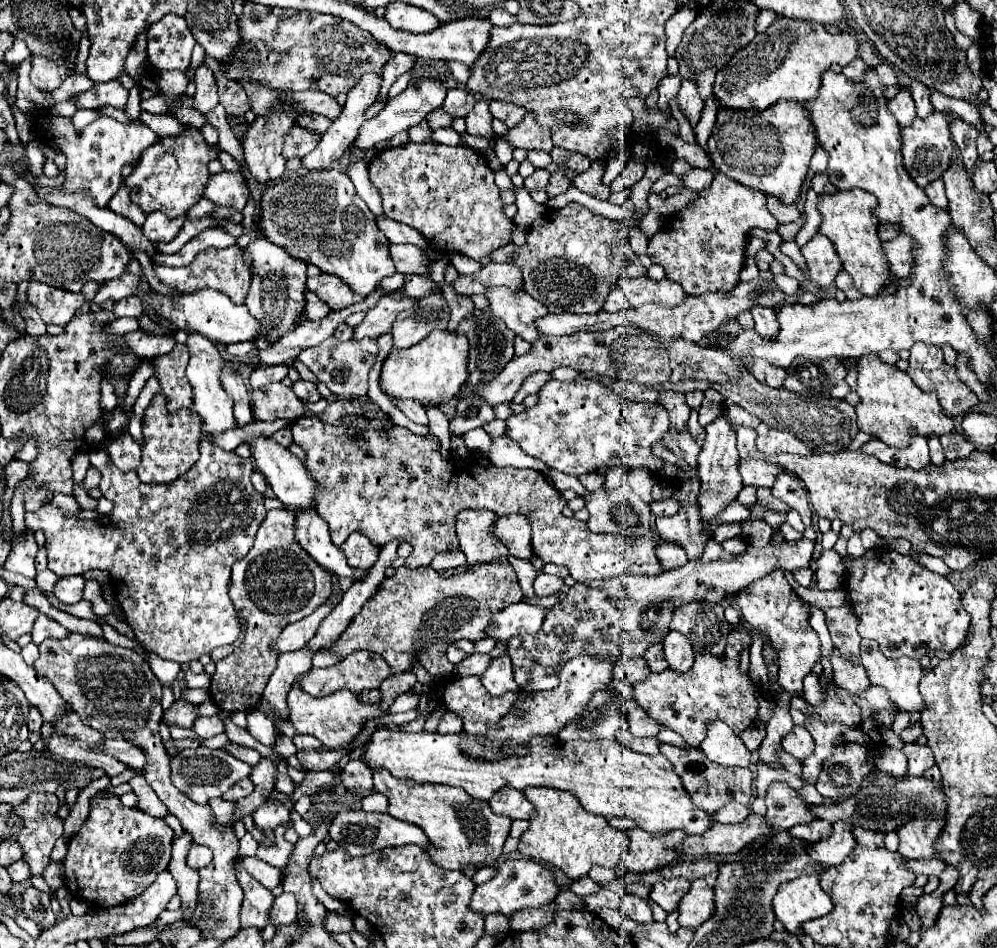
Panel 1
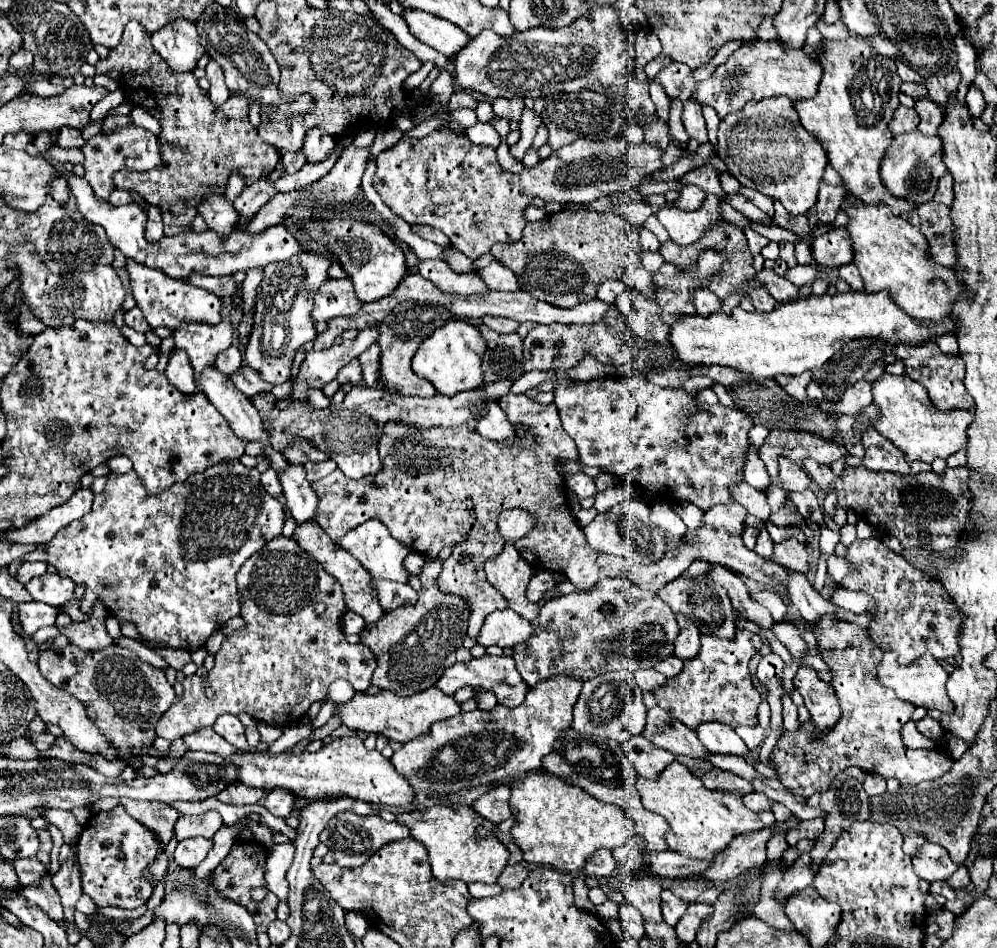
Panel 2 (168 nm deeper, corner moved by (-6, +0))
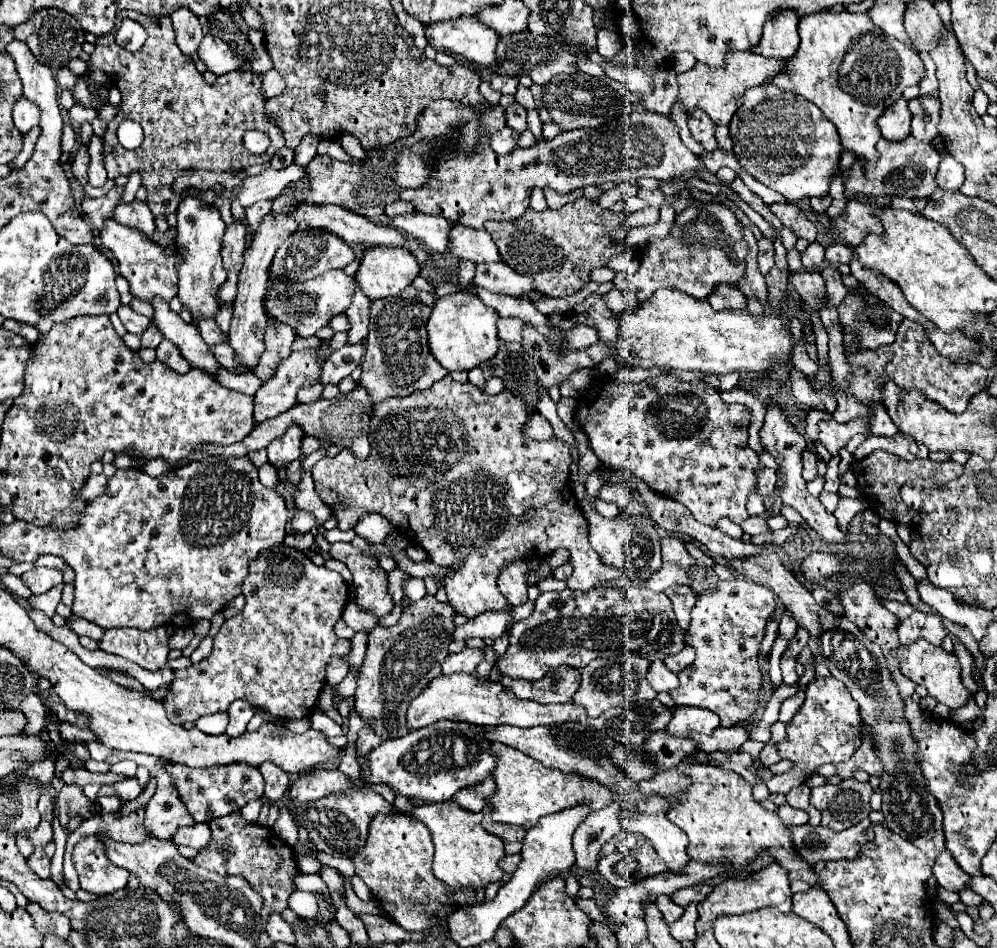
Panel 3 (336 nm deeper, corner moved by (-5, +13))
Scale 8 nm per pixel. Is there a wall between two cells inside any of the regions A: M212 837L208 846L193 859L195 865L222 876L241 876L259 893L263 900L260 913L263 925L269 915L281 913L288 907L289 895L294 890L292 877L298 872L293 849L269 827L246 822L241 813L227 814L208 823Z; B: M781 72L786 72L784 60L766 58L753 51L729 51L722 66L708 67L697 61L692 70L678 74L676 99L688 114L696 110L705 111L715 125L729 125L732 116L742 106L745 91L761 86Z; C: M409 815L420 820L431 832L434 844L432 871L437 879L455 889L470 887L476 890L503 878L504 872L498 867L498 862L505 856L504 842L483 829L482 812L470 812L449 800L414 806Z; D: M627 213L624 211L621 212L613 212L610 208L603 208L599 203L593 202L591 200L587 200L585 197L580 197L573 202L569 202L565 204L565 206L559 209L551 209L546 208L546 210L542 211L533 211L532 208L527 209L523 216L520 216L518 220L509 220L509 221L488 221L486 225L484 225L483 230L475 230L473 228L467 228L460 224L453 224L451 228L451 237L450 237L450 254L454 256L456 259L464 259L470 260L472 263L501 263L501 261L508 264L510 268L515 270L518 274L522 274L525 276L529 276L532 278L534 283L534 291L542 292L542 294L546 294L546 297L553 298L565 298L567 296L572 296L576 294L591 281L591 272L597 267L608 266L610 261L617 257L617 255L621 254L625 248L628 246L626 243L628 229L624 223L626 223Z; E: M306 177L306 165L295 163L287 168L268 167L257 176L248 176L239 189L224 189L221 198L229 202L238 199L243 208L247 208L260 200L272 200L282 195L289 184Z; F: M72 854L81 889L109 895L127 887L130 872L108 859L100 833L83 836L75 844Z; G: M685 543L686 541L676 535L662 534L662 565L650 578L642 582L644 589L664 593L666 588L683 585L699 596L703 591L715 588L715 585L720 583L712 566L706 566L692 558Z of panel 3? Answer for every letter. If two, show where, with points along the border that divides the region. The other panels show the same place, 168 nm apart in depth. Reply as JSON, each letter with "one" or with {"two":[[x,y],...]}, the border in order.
{"A":"one","B":"one","C":"one","D":{"two":[[483,229],[492,238],[502,260]]},"E":"one","F":"one","G":"one"}

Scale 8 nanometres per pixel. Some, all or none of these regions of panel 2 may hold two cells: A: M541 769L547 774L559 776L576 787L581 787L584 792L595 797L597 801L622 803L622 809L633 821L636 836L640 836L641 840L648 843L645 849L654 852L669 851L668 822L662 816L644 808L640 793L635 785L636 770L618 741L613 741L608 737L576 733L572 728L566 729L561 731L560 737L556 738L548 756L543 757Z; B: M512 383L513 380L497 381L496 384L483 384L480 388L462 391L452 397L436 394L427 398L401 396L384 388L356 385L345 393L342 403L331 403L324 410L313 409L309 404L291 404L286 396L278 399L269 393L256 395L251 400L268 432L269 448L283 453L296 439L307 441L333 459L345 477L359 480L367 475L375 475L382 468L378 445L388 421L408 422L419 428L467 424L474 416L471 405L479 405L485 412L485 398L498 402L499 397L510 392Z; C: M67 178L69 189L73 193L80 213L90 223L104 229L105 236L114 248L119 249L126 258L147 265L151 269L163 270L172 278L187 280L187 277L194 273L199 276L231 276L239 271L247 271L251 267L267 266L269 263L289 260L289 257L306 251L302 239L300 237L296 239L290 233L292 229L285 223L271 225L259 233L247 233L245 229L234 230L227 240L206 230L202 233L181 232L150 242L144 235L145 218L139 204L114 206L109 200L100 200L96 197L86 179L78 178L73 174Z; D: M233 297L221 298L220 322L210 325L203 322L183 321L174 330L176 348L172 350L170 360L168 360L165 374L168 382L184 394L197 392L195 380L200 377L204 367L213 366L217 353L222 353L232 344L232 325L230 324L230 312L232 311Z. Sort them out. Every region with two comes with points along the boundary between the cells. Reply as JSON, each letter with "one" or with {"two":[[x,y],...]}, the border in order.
{"A":"one","B":"one","C":"one","D":{"two":[[176,348],[181,348],[186,353],[193,375],[196,378]]}}

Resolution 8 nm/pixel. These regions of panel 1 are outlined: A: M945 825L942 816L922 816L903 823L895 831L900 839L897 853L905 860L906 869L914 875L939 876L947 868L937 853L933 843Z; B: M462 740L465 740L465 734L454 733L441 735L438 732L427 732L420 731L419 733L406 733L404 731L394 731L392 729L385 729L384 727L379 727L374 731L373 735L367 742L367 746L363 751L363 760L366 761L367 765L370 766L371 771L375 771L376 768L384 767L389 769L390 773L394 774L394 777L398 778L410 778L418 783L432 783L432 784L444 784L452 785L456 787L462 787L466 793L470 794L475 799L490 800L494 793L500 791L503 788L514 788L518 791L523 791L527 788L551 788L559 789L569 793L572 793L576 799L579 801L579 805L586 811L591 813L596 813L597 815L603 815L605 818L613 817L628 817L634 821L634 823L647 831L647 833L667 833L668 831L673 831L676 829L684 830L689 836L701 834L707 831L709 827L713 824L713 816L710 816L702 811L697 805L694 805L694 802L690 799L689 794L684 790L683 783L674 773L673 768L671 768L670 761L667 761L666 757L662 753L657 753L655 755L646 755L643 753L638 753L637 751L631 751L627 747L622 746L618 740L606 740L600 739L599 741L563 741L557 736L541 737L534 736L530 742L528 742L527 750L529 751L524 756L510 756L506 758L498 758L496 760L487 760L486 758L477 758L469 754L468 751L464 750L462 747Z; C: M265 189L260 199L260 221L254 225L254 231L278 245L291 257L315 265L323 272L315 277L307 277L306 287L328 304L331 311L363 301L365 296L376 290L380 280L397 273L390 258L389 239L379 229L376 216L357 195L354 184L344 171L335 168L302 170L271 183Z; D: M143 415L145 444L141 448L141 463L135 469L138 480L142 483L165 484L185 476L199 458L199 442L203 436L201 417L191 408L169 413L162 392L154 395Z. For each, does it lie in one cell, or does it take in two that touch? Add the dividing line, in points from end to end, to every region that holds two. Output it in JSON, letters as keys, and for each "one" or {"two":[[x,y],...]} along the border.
{"A":{"two":[[936,858],[920,857],[904,859]]},"B":"one","C":{"two":[[323,273],[326,272],[338,276],[355,293],[364,296]]},"D":"one"}

